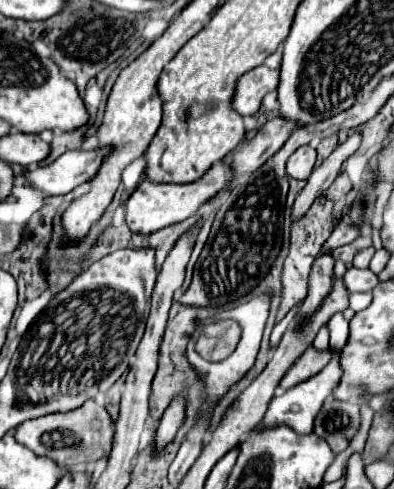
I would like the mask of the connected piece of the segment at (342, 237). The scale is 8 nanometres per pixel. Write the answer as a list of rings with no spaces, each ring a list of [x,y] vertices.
[[[343,219],[341,227],[335,229],[333,235],[331,235],[331,239],[327,239],[327,243],[323,244],[320,254],[331,252],[335,247],[347,245],[347,243],[355,241],[357,237],[359,237],[359,229],[355,225],[351,225],[347,219]]]

